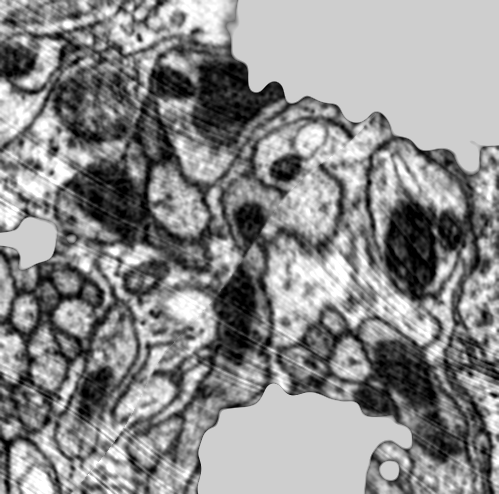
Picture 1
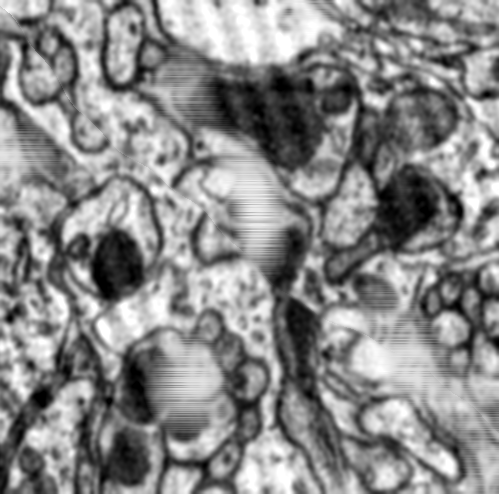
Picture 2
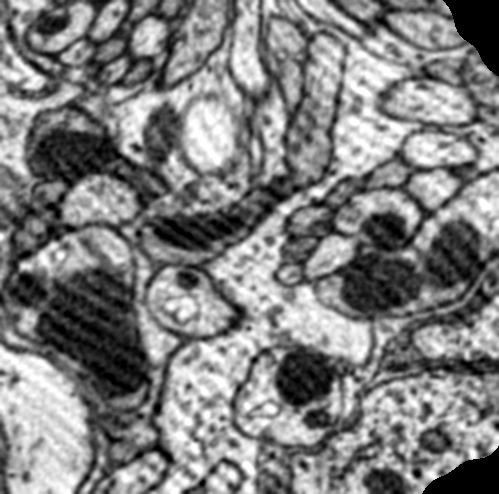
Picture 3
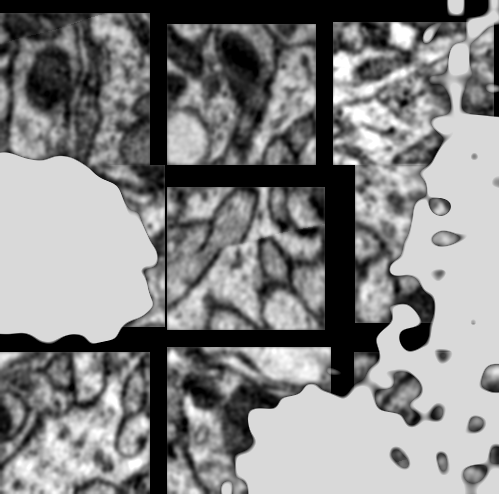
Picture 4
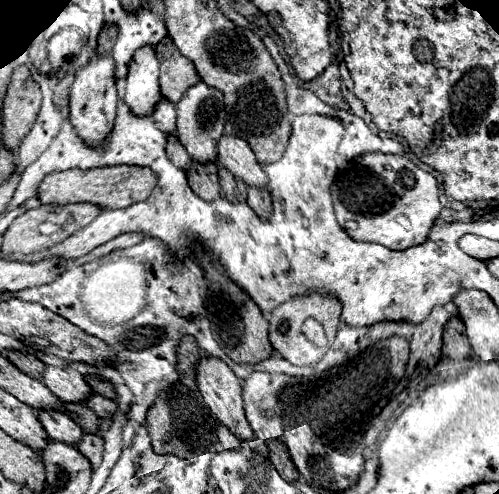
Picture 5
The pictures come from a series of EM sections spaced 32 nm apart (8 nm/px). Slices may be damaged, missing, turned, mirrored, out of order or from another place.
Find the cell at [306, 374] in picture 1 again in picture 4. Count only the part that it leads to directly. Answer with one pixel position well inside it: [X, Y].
[277, 157]

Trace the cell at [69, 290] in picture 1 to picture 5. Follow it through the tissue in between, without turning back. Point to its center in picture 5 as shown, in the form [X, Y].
[103, 408]

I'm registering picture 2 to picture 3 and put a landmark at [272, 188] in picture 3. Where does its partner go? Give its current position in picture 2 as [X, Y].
[304, 377]

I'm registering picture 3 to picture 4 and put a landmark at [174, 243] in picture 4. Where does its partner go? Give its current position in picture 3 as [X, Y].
[281, 60]

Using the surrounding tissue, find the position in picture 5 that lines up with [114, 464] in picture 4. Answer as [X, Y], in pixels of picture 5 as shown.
[447, 239]

